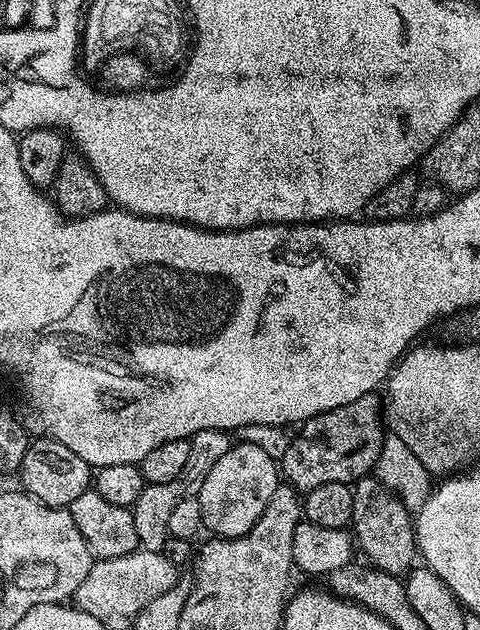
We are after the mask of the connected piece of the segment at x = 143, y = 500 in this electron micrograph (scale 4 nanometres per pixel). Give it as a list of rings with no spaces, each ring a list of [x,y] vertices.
[[[204,429],[194,433],[189,441],[189,458],[183,467],[183,471],[179,471],[179,475],[175,479],[171,479],[171,483],[146,485],[143,495],[139,495],[139,499],[135,499],[135,503],[131,506],[131,512],[135,519],[135,535],[140,548],[156,553],[164,550],[170,536],[167,523],[171,519],[171,511],[175,511],[175,506],[190,491],[197,491],[200,488],[207,477],[207,473],[211,471],[212,465],[217,463],[230,449],[231,441],[225,437],[228,436],[226,430],[223,429]]]

